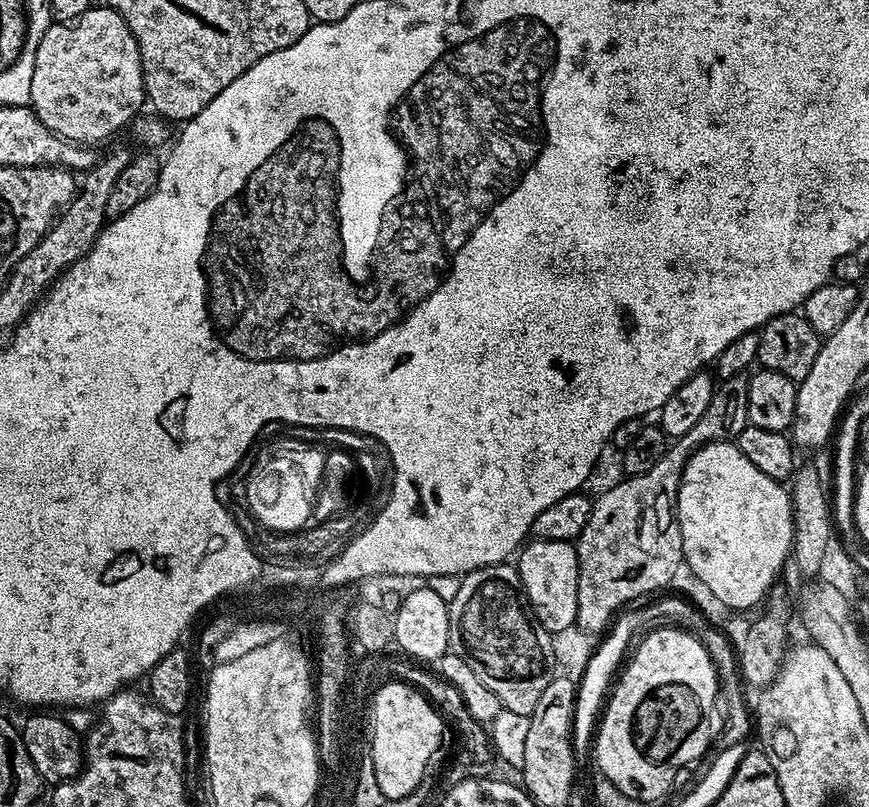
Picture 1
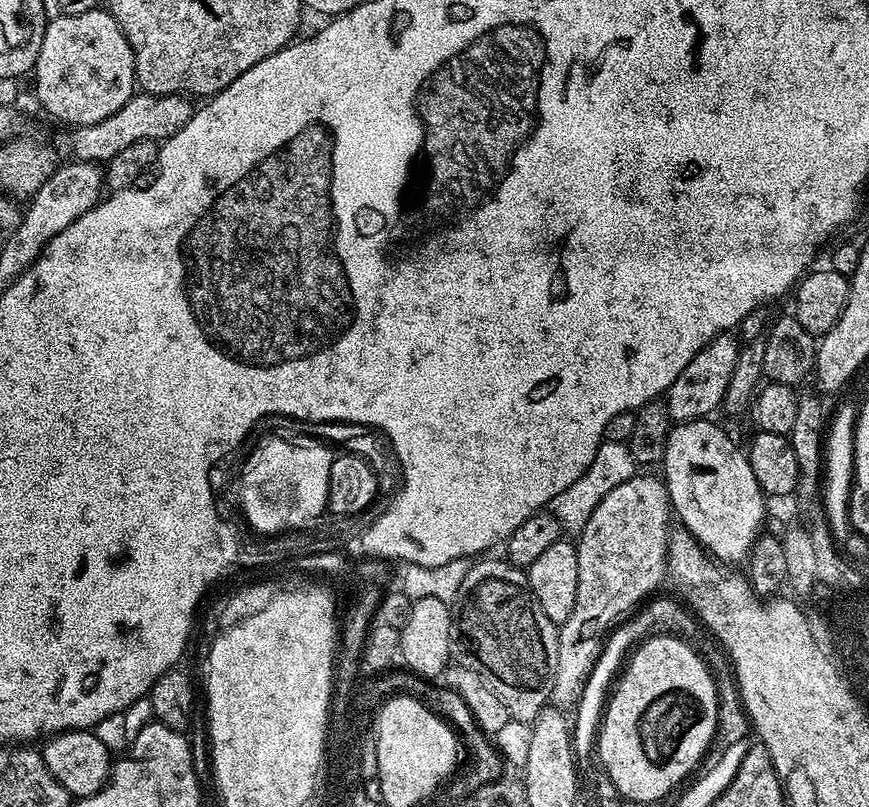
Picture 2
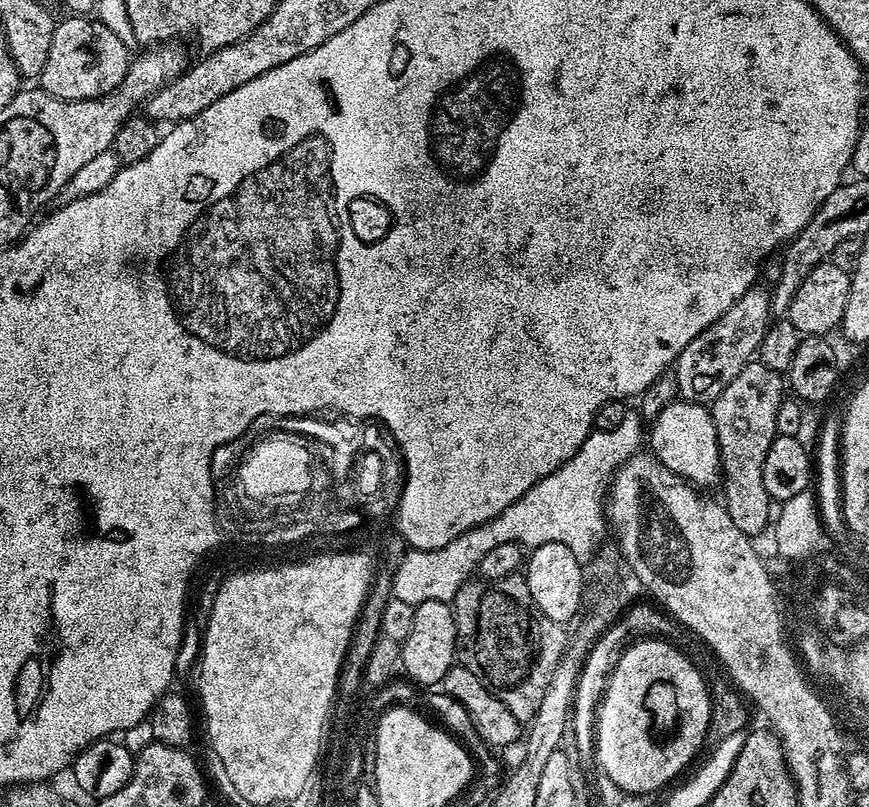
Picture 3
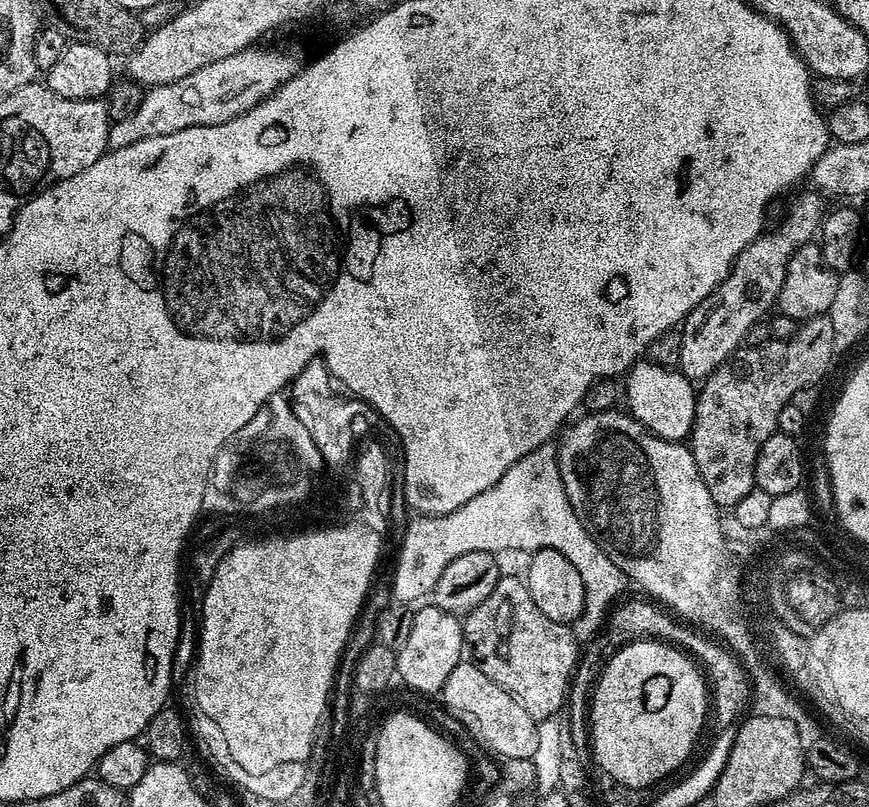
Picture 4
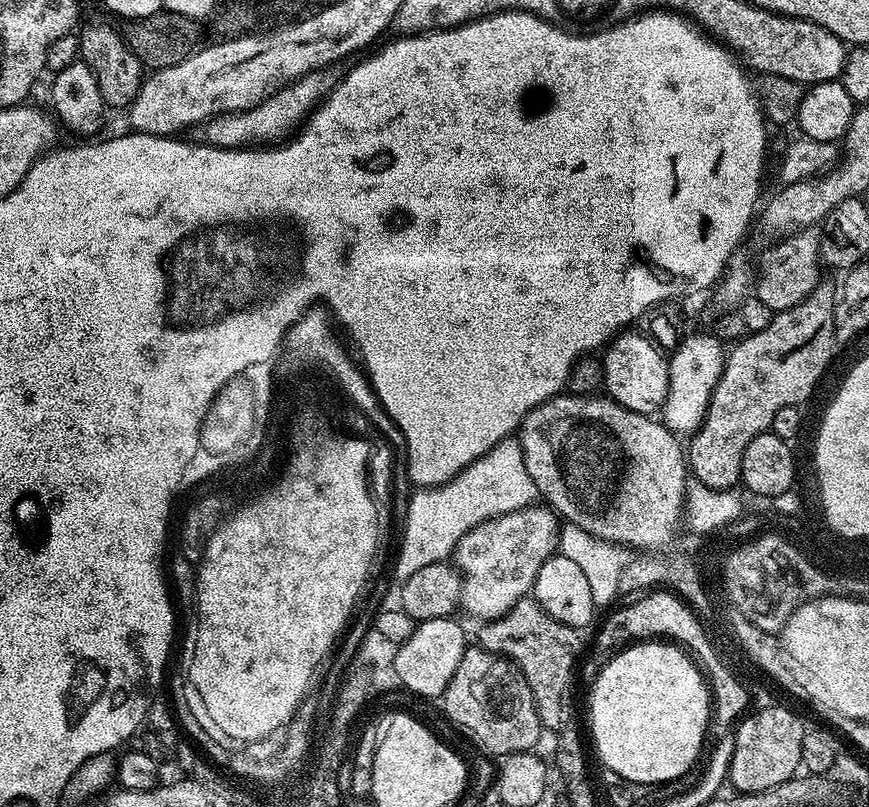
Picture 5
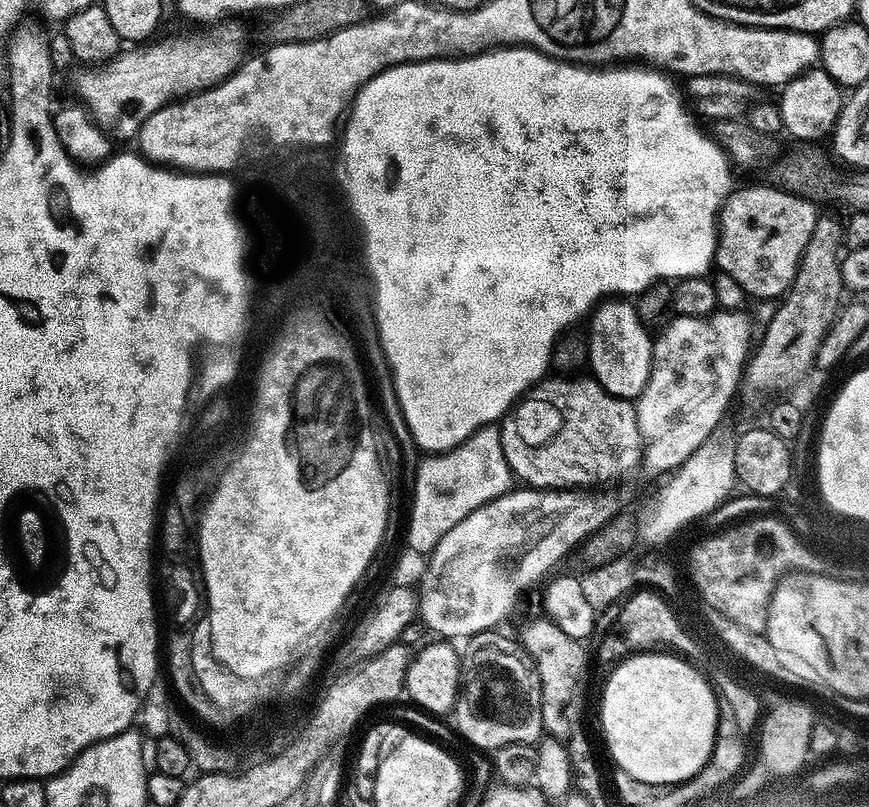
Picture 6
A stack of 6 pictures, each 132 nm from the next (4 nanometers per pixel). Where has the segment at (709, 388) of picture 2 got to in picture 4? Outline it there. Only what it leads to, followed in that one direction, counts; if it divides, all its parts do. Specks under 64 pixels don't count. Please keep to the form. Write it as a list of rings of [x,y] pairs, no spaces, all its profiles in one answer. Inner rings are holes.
[[[811,190],[805,196],[800,196],[788,208],[788,213],[784,216],[784,221],[777,226],[776,232],[765,231],[747,248],[736,261],[727,279],[715,288],[703,302],[697,306],[685,318],[681,336],[681,354],[679,371],[683,372],[689,380],[693,382],[703,382],[719,370],[722,365],[731,360],[737,352],[741,351],[744,339],[752,332],[752,327],[756,323],[763,321],[777,307],[780,299],[780,291],[786,282],[788,263],[792,261],[793,254],[798,251],[803,244],[809,243],[821,231],[821,224],[824,223],[826,207],[820,201],[821,193]]]

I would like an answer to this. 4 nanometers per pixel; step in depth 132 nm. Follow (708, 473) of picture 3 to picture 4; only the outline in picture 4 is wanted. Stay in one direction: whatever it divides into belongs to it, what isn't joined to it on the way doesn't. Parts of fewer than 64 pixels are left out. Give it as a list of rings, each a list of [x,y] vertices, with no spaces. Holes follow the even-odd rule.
[[[637,362],[628,369],[622,392],[626,400],[628,396],[626,408],[630,415],[658,438],[684,442],[691,437],[692,427],[696,425],[698,392],[693,381],[683,372],[676,368],[664,368],[653,362]]]

